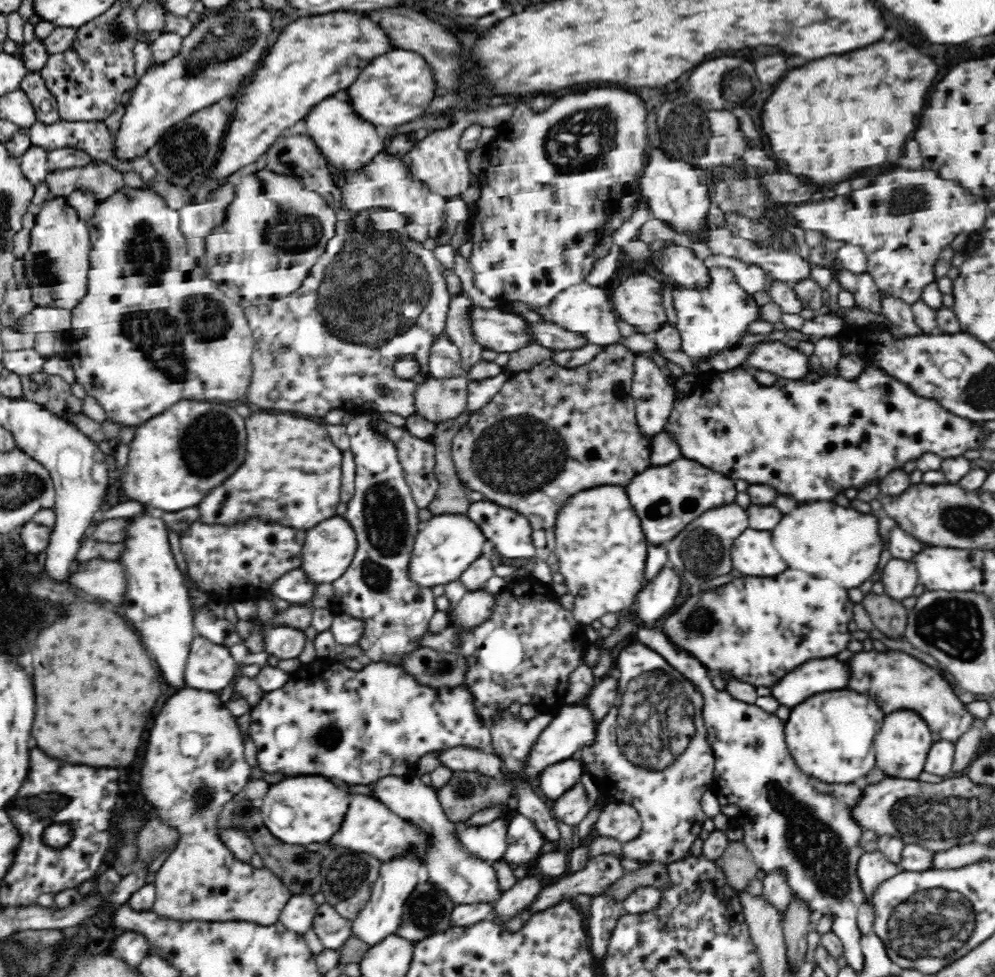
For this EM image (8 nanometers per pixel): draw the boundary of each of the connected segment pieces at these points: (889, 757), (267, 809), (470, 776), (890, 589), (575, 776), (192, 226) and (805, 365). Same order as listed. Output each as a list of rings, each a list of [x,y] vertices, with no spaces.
[[[895,710],[885,716],[882,728],[875,736],[876,764],[887,776],[912,779],[919,776],[926,762],[932,744],[931,730],[928,724],[914,710]]]
[[[296,776],[286,778],[270,786],[262,802],[262,816],[268,830],[284,844],[320,844],[328,842],[342,824],[342,818],[348,810],[348,794],[336,788],[322,776]]]
[[[453,771],[453,774],[450,781],[440,788],[434,788],[434,791],[442,805],[442,811],[454,823],[466,822],[478,810],[484,810],[488,806],[507,805],[511,802],[512,791],[517,790],[514,782],[508,779],[497,779],[474,771]]]
[[[892,558],[884,566],[882,572],[882,584],[884,584],[885,595],[896,601],[904,601],[914,596],[914,590],[919,585],[918,571],[916,565],[906,560]]]
[[[577,756],[570,757],[546,767],[536,782],[537,788],[545,800],[552,802],[580,783],[584,773],[583,761]]]
[[[225,183],[206,196],[206,202],[186,201],[177,210],[179,229],[185,239],[204,238],[212,228],[221,225],[227,215],[227,206],[234,200],[236,184]]]
[[[780,341],[760,343],[748,358],[748,366],[775,374],[778,378],[800,380],[811,372],[809,356]]]

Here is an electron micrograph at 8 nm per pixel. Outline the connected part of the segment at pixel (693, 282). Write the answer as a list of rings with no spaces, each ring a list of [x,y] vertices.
[[[686,246],[664,248],[661,263],[663,273],[680,289],[701,291],[711,283],[709,268]]]

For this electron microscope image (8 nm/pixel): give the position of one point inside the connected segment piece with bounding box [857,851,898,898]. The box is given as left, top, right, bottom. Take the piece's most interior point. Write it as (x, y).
(873, 868)

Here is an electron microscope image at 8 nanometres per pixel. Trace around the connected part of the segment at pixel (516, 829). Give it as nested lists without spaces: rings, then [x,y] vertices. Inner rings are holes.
[[[509,813],[507,816],[506,850],[500,861],[518,866],[527,862],[533,862],[542,853],[542,844],[546,839],[536,829],[534,822],[526,816]]]

